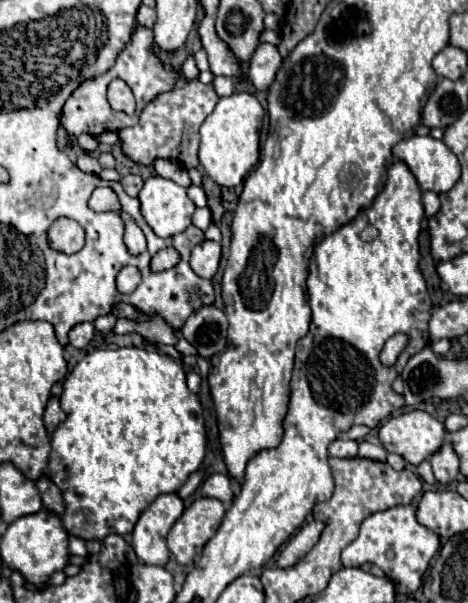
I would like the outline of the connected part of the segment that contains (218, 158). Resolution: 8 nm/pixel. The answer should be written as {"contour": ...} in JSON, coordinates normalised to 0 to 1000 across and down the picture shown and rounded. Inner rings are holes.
{"contour":[[[500,154],[491,161],[470,161],[462,181],[440,194],[427,211],[427,274],[440,290],[470,310],[513,307],[534,280],[556,262],[553,216],[560,209],[564,181],[556,167],[534,154]]]}

